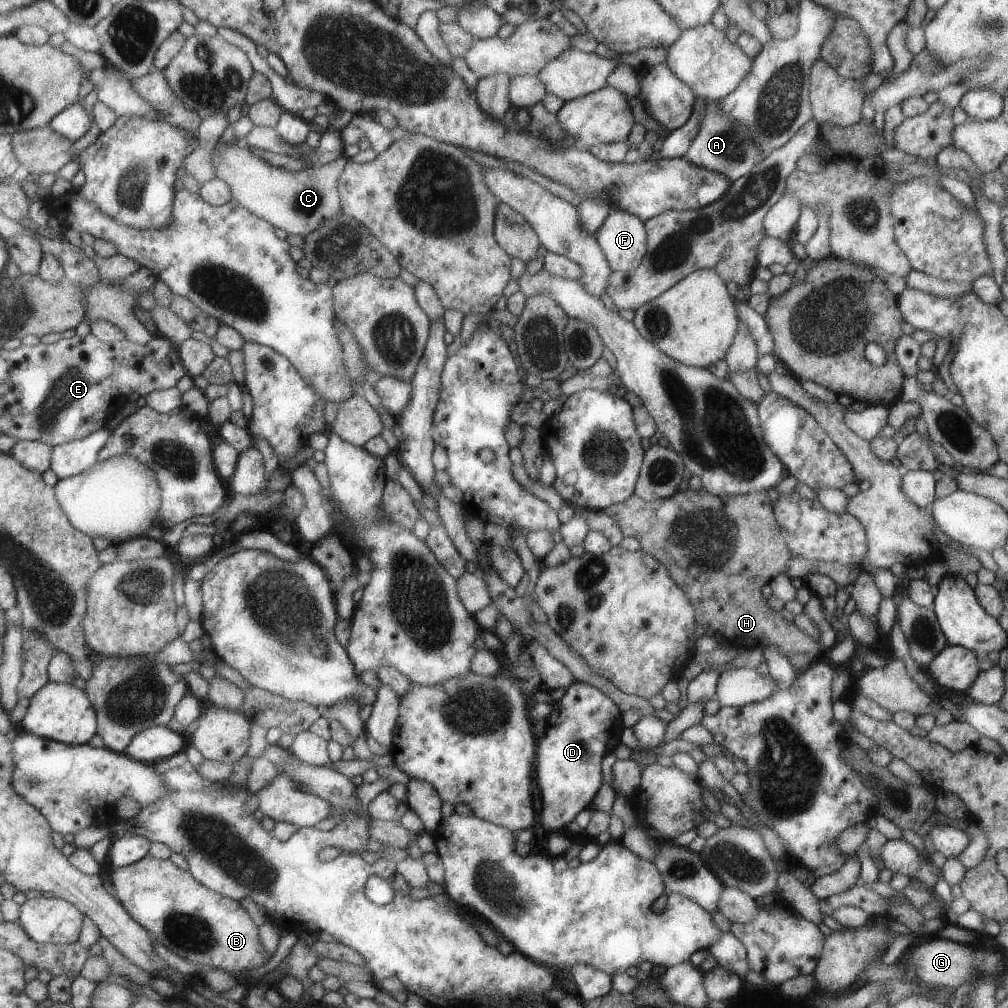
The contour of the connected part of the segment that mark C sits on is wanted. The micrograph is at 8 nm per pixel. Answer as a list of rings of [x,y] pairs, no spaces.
[[[240,140],[225,150],[216,148],[212,155],[216,178],[232,186],[235,200],[257,216],[268,220],[274,227],[285,230],[287,234],[300,234],[303,237],[321,228],[329,219],[343,214],[340,178],[351,160],[353,158],[342,154],[322,168],[311,167],[291,172],[270,165]]]

